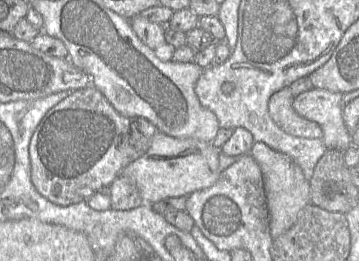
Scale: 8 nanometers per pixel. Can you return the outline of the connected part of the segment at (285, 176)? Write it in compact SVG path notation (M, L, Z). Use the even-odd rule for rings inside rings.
M254 142L249 154L261 169L269 212L269 229L274 239L290 229L296 222L299 212L310 203L310 182L290 157L262 142Z

